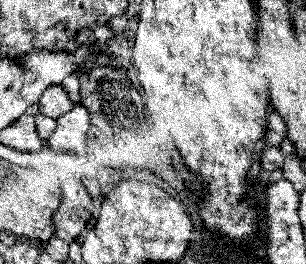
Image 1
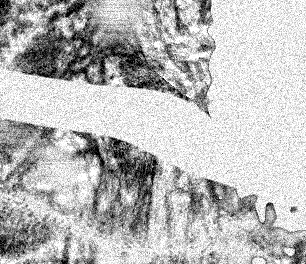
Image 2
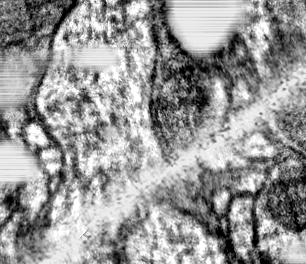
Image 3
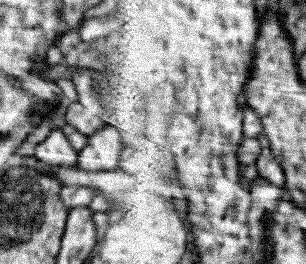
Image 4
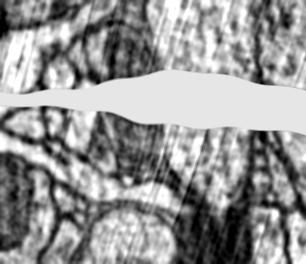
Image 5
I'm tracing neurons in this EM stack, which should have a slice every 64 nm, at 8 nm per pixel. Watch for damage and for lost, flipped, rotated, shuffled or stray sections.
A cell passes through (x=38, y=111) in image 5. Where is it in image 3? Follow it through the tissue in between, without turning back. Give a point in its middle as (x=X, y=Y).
(x=258, y=148)

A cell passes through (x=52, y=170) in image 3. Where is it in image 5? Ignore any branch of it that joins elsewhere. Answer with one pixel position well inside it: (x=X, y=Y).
(x=261, y=183)

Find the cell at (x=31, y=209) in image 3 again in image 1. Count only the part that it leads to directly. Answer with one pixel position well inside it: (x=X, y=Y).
(x=292, y=170)

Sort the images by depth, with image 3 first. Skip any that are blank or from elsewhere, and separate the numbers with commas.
3, 2, 4, 1, 5

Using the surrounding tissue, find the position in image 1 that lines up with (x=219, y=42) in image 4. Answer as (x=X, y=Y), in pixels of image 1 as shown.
(x=224, y=71)

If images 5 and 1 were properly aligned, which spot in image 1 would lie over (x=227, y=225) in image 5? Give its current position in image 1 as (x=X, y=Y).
(x=238, y=198)

